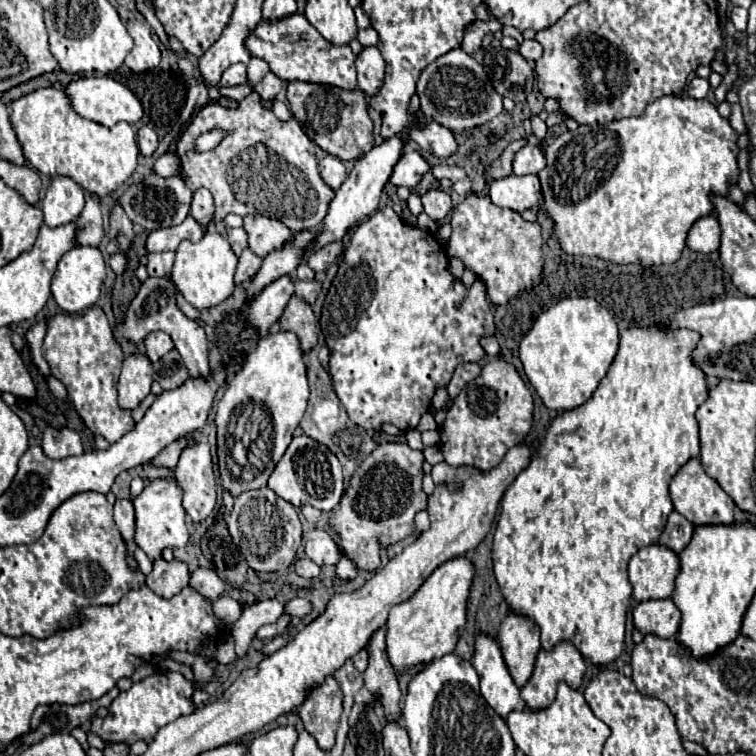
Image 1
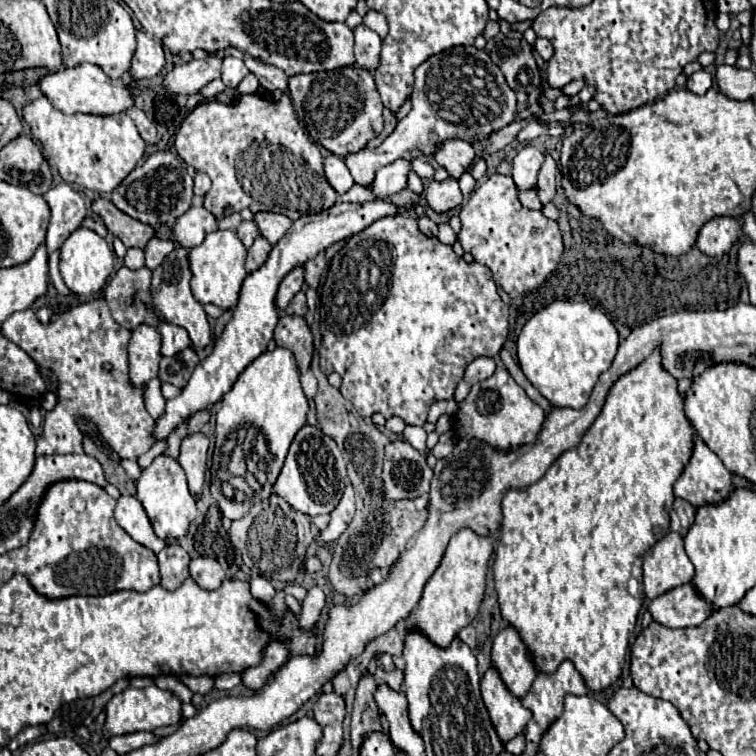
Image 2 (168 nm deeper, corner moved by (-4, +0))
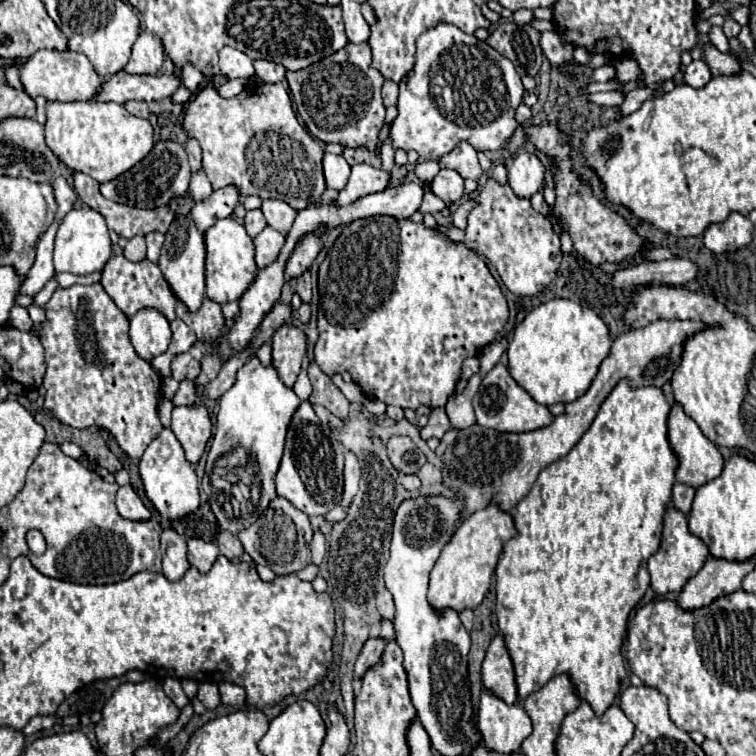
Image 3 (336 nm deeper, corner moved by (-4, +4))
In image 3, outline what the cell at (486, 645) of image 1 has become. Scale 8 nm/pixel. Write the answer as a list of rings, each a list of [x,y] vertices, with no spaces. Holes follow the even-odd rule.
[[[483,691],[477,709],[477,729],[483,733],[485,749],[511,755],[531,735],[531,719],[519,703],[507,705],[489,691]]]

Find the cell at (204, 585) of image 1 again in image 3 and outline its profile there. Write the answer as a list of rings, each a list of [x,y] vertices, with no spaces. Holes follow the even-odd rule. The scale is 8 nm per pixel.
[[[197,537],[187,541],[187,559],[201,573],[207,573],[217,557],[219,557],[219,547],[213,541],[203,541]]]

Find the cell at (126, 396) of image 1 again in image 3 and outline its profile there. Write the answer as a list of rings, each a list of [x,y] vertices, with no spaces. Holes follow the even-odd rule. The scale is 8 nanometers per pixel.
[[[141,309],[131,317],[131,343],[139,357],[153,359],[167,351],[171,341],[169,321],[157,309]]]

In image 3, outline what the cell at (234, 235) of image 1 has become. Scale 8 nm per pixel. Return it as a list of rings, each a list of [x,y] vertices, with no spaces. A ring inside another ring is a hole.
[[[253,209],[253,211],[247,211],[247,215],[245,215],[245,229],[247,229],[247,233],[251,235],[251,237],[255,237],[255,235],[259,235],[263,229],[265,229],[265,217],[263,217],[263,213],[261,213],[261,209]]]

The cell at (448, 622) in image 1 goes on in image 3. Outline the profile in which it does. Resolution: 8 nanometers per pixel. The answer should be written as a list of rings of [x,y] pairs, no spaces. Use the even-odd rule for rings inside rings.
[[[487,505],[487,509],[479,509],[467,517],[467,521],[461,523],[461,527],[455,531],[451,541],[443,547],[439,559],[435,561],[431,569],[431,581],[429,581],[429,603],[435,609],[475,609],[489,585],[491,585],[491,573],[497,567],[499,555],[503,553],[505,541],[513,539],[517,535],[513,515],[509,511],[499,509],[499,505]]]

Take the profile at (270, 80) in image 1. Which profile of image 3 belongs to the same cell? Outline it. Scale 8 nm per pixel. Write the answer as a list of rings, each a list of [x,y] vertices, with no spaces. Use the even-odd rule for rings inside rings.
[[[255,61],[255,75],[265,83],[279,83],[285,79],[285,67],[273,61]]]

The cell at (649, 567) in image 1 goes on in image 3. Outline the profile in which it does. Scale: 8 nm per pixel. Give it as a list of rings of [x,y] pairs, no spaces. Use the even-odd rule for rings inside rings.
[[[673,505],[667,507],[665,517],[663,517],[663,541],[661,547],[655,555],[649,557],[649,573],[651,573],[651,587],[657,595],[667,595],[667,593],[679,593],[683,585],[695,577],[695,573],[703,567],[703,563],[709,559],[709,549],[689,533],[687,529],[687,515],[679,513]]]

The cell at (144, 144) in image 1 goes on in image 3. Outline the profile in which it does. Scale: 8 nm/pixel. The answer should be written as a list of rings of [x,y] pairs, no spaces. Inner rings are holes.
[[[127,101],[125,103],[125,109],[131,115],[137,115],[137,117],[143,117],[143,119],[149,117],[149,109],[147,109],[147,103],[145,101]]]

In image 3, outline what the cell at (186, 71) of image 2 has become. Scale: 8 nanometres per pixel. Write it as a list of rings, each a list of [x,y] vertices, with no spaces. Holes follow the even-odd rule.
[[[119,71],[103,81],[103,89],[95,93],[95,101],[115,101],[125,103],[131,99],[153,101],[171,97],[173,91],[181,85],[177,75],[129,75]]]

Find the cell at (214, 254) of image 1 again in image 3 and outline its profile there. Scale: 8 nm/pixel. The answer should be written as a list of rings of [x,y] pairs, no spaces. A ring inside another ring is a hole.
[[[225,217],[225,219],[219,219],[213,227],[209,227],[205,231],[205,245],[207,245],[205,295],[217,303],[239,301],[239,297],[249,289],[249,285],[257,273],[253,239],[247,235],[247,231],[241,223],[237,223],[231,217]]]

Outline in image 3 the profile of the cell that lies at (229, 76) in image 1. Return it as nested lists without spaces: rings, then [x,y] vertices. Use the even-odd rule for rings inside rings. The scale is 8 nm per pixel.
[[[223,47],[219,51],[219,67],[227,79],[239,79],[239,77],[249,79],[255,73],[253,59],[247,57],[243,51],[233,49],[233,47]]]

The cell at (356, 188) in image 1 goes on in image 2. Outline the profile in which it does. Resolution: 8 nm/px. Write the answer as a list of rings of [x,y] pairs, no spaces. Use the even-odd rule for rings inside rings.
[[[467,45],[433,55],[415,69],[411,103],[411,113],[397,123],[395,131],[379,147],[365,147],[359,153],[345,157],[357,185],[369,189],[381,167],[401,157],[415,159],[419,155],[431,155],[447,139],[465,139],[469,143],[487,139],[493,131],[499,131],[515,119],[517,99],[489,55],[473,45]],[[429,97],[433,97],[433,103]]]

